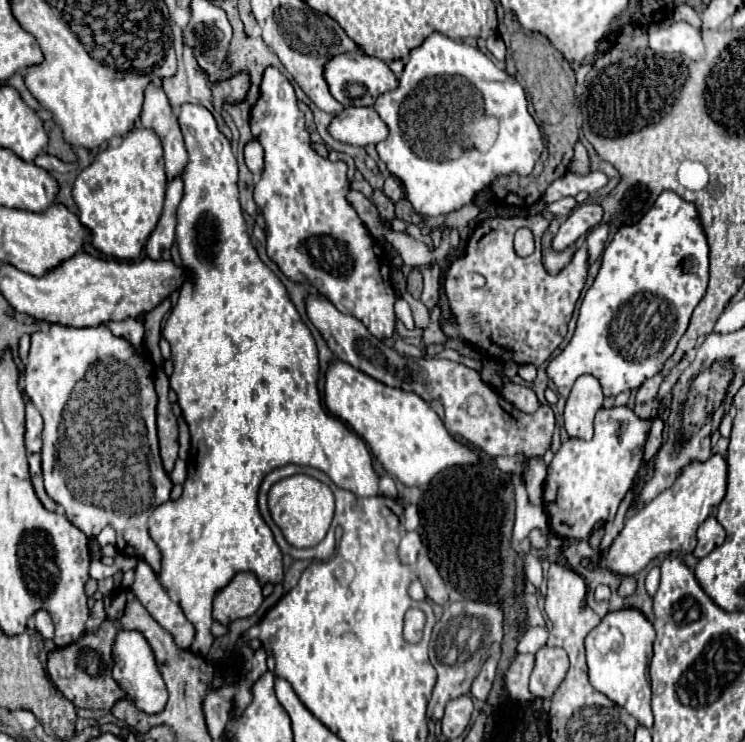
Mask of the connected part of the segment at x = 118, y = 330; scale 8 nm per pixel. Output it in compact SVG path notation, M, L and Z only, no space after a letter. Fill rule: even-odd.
M126 319L126 321L120 321L120 323L106 323L106 327L114 333L114 335L120 335L120 337L126 337L138 351L144 351L142 349L142 337L144 337L144 329L142 329L142 323L138 319Z

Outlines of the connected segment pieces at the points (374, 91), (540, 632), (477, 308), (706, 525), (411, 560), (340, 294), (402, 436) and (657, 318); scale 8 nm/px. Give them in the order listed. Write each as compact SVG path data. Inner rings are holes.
M360 49L342 53L334 59L330 59L324 65L324 81L336 101L340 101L344 107L370 107L374 99L386 91L392 91L398 87L398 81L394 73L388 69L388 65L376 57L366 55Z
M528 627L518 643L518 653L536 653L546 645L546 627Z
M538 213L532 217L508 217L508 219L492 217L492 219L486 219L484 223L480 223L472 231L464 253L450 263L450 267L446 269L446 275L444 275L444 291L448 295L450 311L452 311L452 321L440 319L440 325L442 325L442 331L446 337L452 337L452 339L458 337L458 339L468 341L476 347L486 347L484 353L488 357L492 355L500 361L512 361L516 365L532 363L538 367L550 359L552 351L566 337L568 321L572 319L574 305L576 305L580 291L586 283L590 263L588 263L588 247L580 247L574 253L568 267L564 267L558 275L550 275L540 261L540 237L546 231L546 227L548 227L548 221L544 219L542 213ZM518 227L528 227L534 233L536 251L530 257L520 259L520 255L516 255L516 251L514 251L512 239L514 239L514 233ZM476 273L480 273L486 279L484 287L472 285L472 277Z
M710 515L700 527L698 527L698 545L694 549L694 555L698 559L702 559L704 555L708 555L712 549L720 547L724 543L726 531L724 527L716 521L714 515Z
M410 531L410 533L406 533L404 539L400 541L400 549L398 549L398 555L400 555L402 563L406 563L406 565L414 565L420 547L422 547L422 539L420 539L418 531Z
M266 67L260 83L260 97L250 111L250 129L258 143L264 147L264 171L260 181L254 185L254 201L266 219L266 251L268 257L280 267L280 271L294 283L310 283L324 295L338 311L354 315L366 329L386 339L394 333L394 299L396 293L390 285L390 265L384 257L382 247L370 235L356 209L346 199L350 181L346 175L346 163L326 161L312 147L304 127L304 113L296 103L296 93L290 81L276 69Z
M330 361L326 369L324 403L332 415L348 423L362 439L366 439L372 455L406 487L424 487L436 473L448 467L478 461L468 447L452 439L438 415L418 395L386 387L344 361Z
M674 191L660 193L650 211L638 223L622 225L606 247L600 271L580 305L576 331L566 349L548 365L548 377L554 381L558 393L566 399L576 377L584 373L598 377L606 397L638 389L646 379L654 377L674 353L680 337L688 329L694 307L706 293L708 265L708 241L696 205L678 197ZM682 259L692 259L692 271L680 271L678 265Z

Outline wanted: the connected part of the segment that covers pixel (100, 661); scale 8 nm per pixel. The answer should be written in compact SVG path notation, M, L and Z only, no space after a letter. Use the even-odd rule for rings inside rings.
M104 619L94 633L84 633L78 641L66 647L56 647L54 651L48 653L46 669L50 679L62 691L62 695L66 695L66 699L70 699L76 707L110 711L116 701L126 697L126 693L120 689L120 685L112 677L116 635L118 635L116 627L108 619Z

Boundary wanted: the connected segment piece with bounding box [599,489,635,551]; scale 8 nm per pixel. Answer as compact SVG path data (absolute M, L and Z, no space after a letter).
M631 489L625 495L620 504L616 516L613 521L607 522L604 526L605 534L599 546L599 551L606 551L610 547L612 541L617 537L624 527L626 512L630 506L631 500L634 496L635 489Z

